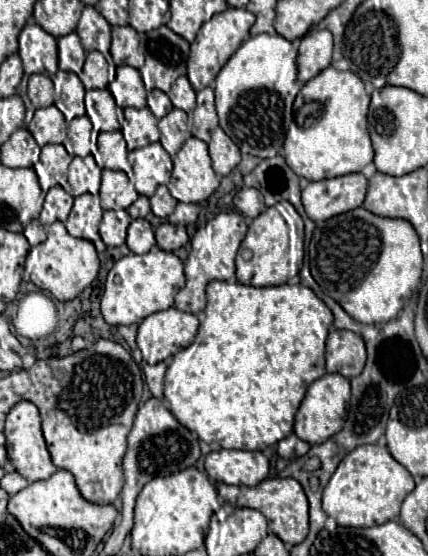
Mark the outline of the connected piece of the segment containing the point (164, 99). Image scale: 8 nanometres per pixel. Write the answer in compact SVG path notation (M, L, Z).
M154 90L154 92L148 92L148 108L152 110L152 114L156 118L162 118L162 116L168 114L172 104L170 104L170 98L164 92Z

